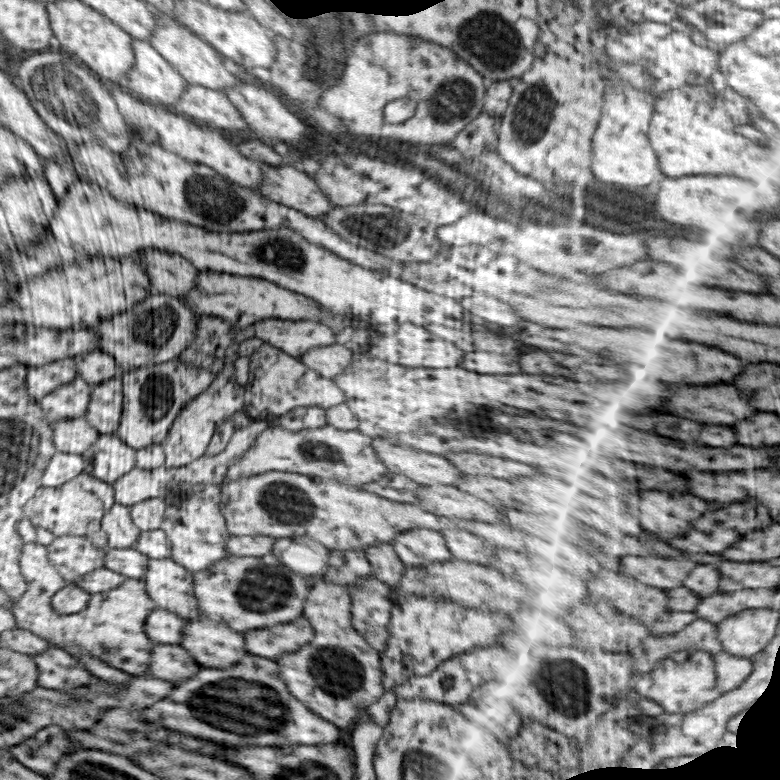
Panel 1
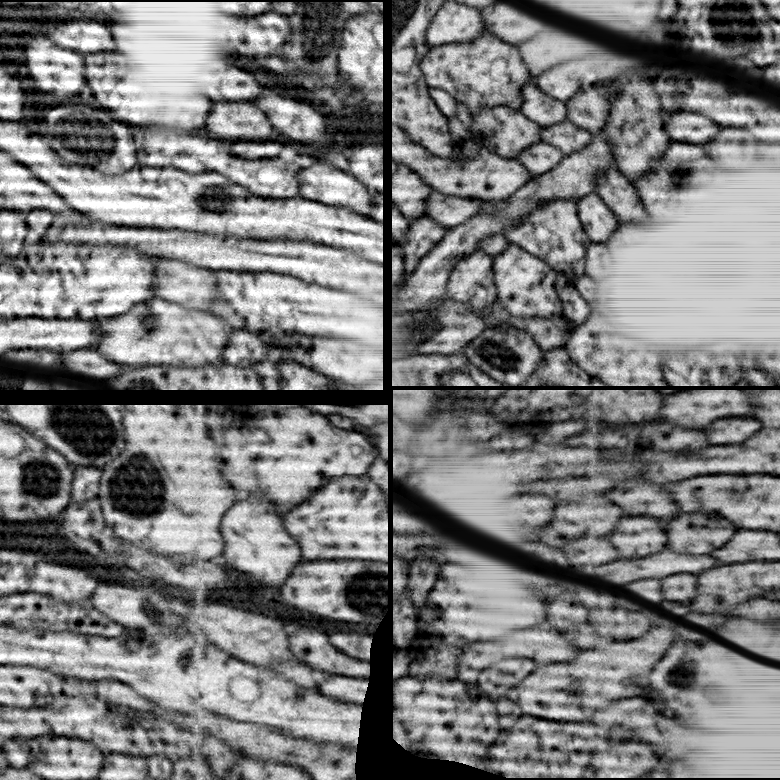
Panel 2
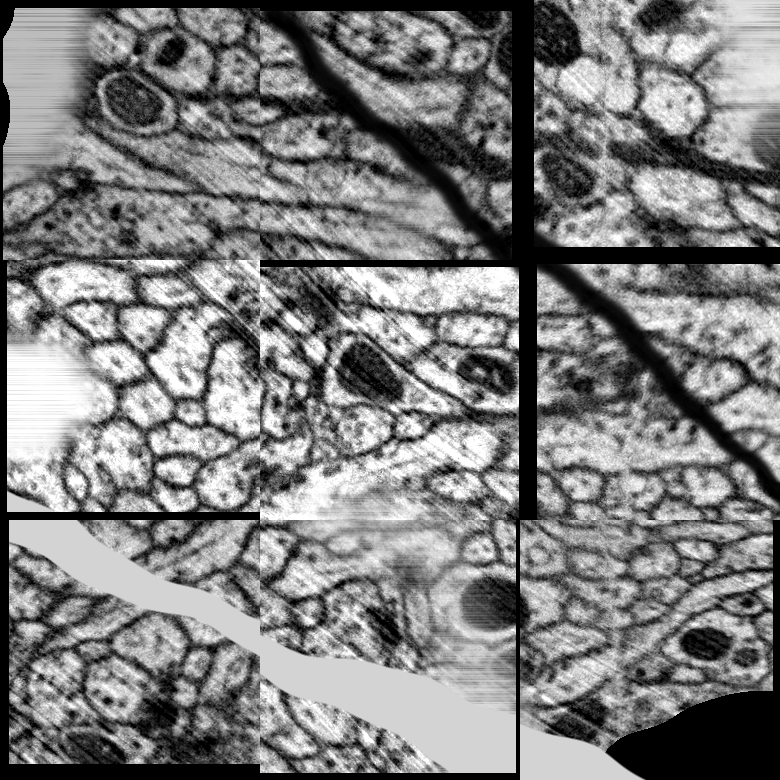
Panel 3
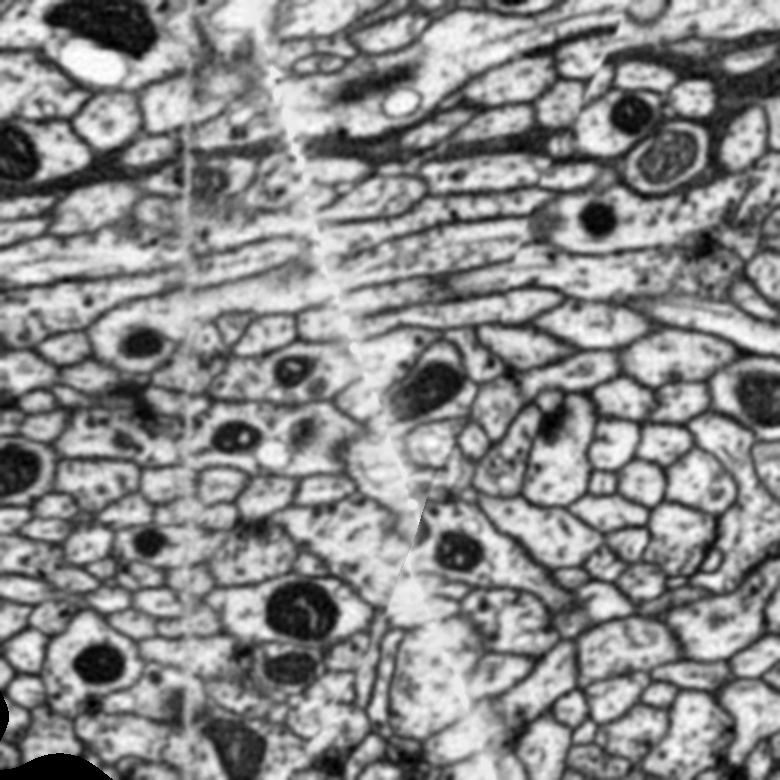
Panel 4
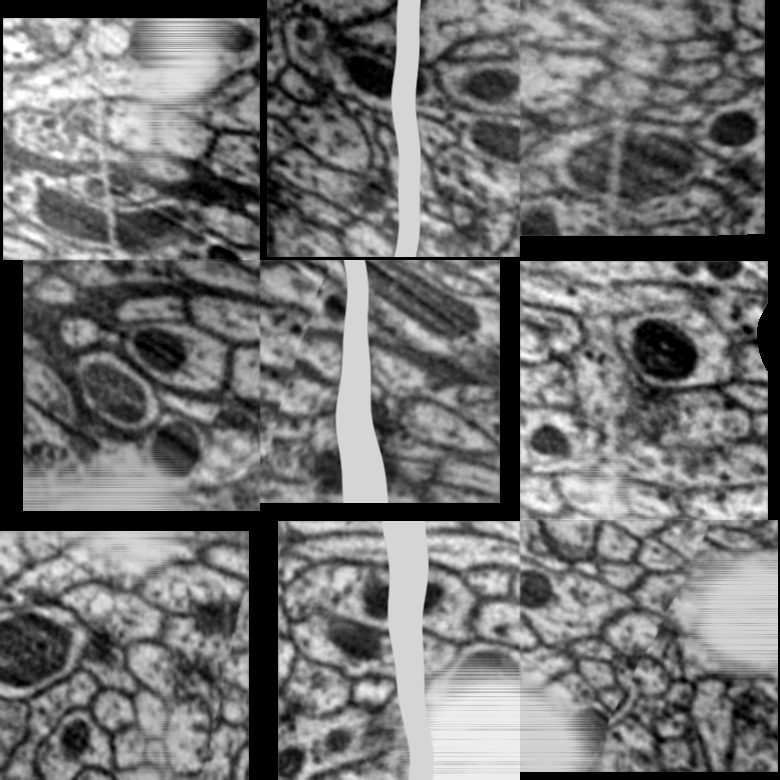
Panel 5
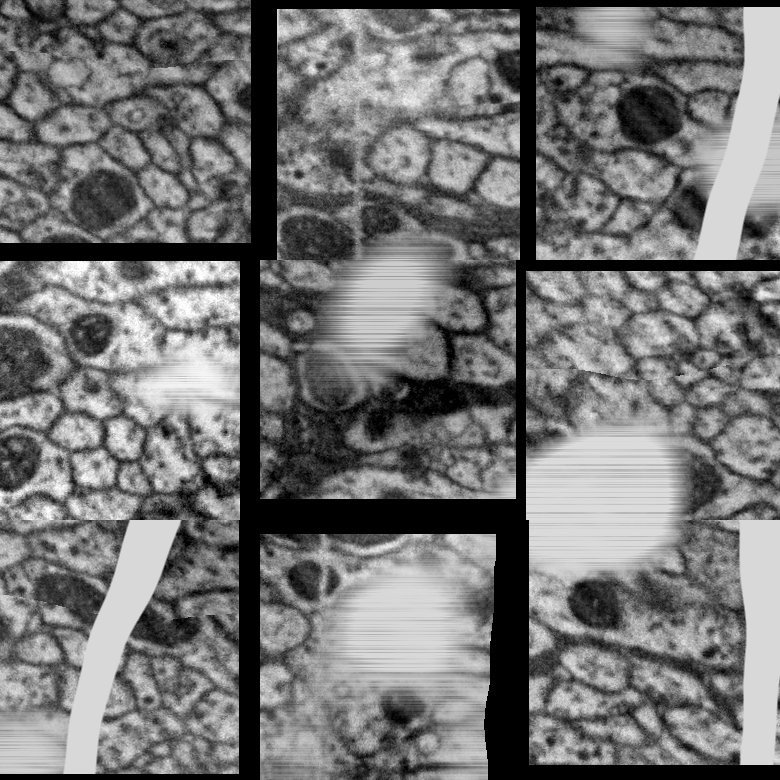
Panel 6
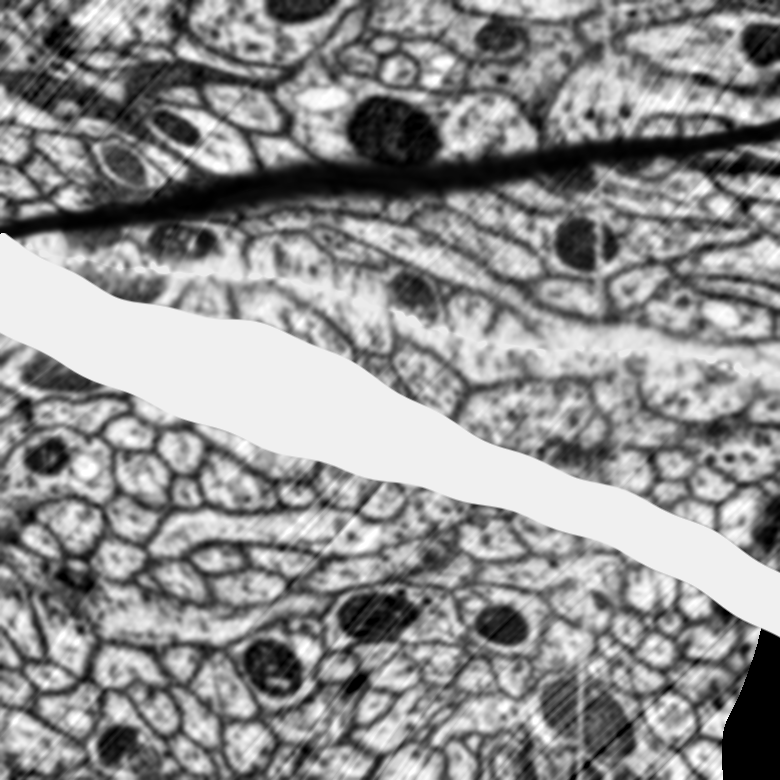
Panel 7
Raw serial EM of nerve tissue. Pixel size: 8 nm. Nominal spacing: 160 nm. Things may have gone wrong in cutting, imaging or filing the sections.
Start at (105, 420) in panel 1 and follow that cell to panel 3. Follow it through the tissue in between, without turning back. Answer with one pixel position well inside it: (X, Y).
(141, 325)

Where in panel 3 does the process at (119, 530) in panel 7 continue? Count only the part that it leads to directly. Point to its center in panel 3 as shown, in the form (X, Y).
(175, 438)

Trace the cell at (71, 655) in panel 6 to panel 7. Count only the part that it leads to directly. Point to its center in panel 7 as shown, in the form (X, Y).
(375, 654)

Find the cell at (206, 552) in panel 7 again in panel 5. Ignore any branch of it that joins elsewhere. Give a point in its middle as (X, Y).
(657, 558)

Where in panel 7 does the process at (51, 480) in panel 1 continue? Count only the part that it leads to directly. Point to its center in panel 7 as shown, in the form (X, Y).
(49, 462)

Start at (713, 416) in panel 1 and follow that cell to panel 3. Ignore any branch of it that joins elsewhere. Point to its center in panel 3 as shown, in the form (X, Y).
(752, 406)

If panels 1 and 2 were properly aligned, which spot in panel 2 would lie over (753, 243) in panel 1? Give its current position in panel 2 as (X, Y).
(363, 654)

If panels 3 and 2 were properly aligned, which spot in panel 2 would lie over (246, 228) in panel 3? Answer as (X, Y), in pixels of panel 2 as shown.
(212, 271)

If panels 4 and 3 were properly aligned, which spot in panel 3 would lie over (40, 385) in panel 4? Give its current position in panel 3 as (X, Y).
(754, 425)

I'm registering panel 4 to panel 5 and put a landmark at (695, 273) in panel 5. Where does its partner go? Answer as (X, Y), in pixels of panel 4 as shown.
(104, 269)

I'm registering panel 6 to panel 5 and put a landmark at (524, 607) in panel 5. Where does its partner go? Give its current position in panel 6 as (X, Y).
(30, 69)

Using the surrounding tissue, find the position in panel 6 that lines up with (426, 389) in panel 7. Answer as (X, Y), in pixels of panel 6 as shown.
(648, 189)

